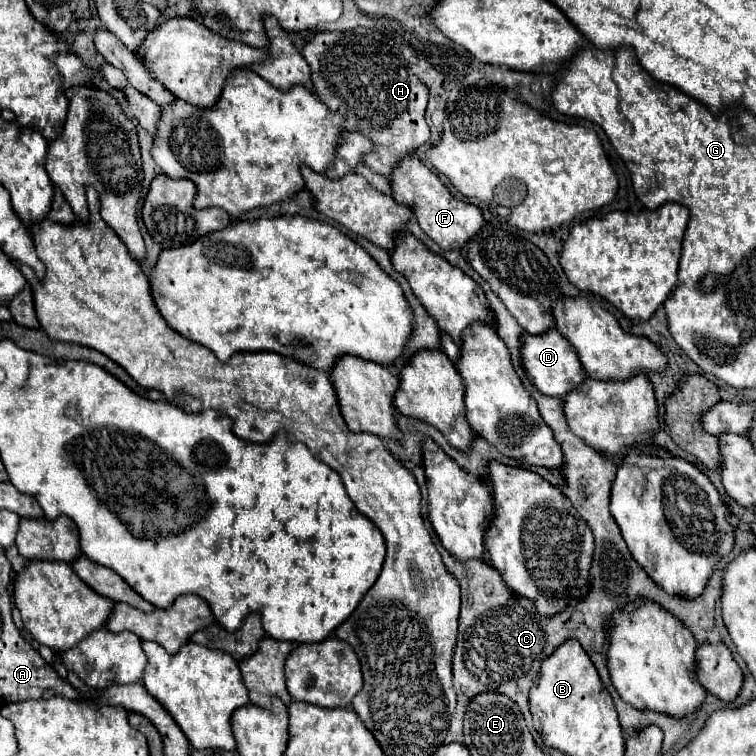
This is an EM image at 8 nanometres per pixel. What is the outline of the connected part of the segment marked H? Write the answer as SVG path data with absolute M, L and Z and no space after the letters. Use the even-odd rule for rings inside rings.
M362 27L352 31L318 31L314 39L306 43L302 55L306 55L306 61L310 63L314 89L320 101L332 113L340 113L346 119L346 131L358 131L370 137L370 141L374 143L374 153L366 155L364 159L364 163L374 173L390 177L402 157L416 153L418 147L422 147L430 139L430 127L426 123L426 105L430 89L410 71L400 49L396 49L394 41L384 33Z

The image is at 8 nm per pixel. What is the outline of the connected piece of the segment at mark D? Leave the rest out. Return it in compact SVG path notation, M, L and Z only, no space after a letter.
M556 329L546 331L546 335L522 335L522 365L534 387L548 397L566 397L586 379L578 353L570 345L570 341Z

